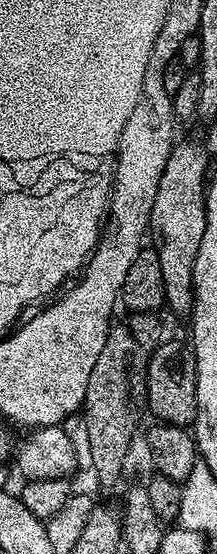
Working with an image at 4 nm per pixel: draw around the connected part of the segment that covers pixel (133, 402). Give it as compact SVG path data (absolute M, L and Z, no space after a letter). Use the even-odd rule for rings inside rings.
M133 312L128 318L109 328L105 345L90 371L84 394L84 431L90 463L99 487L112 490L120 481L124 459L137 429L138 407L147 398L145 379L150 357L156 352L163 336L158 318L151 312ZM122 413L126 417L122 417ZM122 419L126 425L122 425Z

